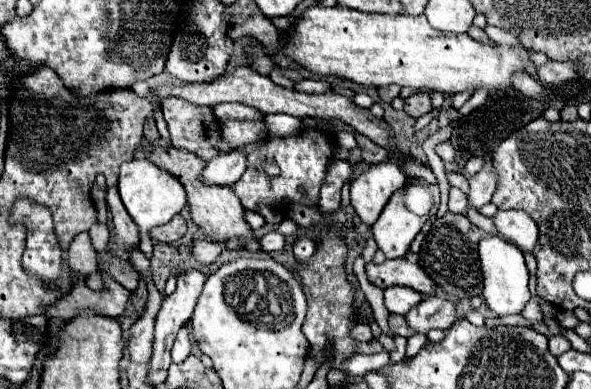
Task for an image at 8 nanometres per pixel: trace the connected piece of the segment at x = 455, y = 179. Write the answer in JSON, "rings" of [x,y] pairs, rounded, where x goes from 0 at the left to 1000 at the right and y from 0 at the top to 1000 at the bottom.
{"rings":[[[768,442],[756,445],[756,460],[763,478],[777,481],[792,504],[794,470],[788,452]]]}

